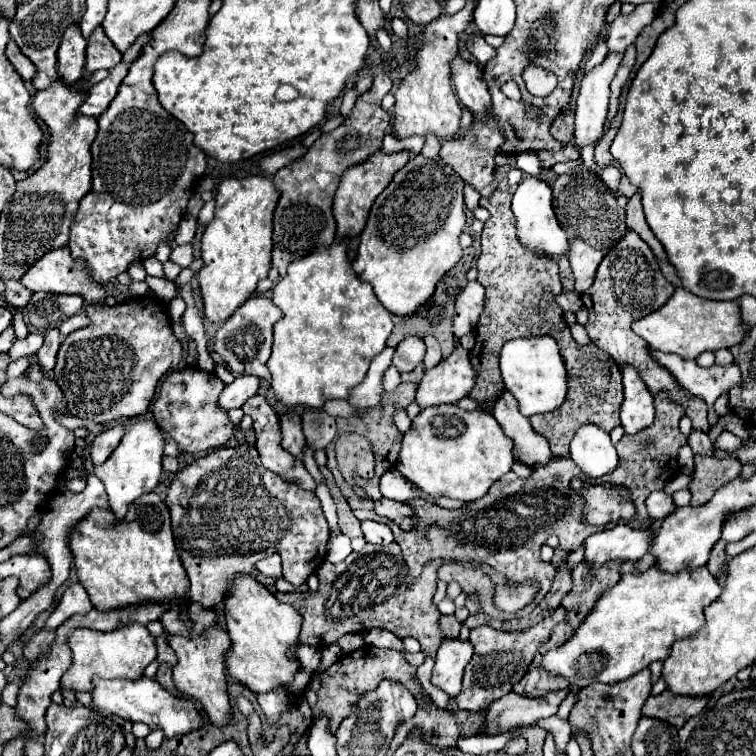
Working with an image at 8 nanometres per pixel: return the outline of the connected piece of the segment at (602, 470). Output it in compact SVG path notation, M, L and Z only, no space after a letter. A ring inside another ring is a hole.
M584 424L572 438L570 444L570 458L576 462L576 466L588 476L588 478L602 478L610 474L618 466L618 454L614 444L610 442L610 434L606 434L602 428L596 428L594 424Z

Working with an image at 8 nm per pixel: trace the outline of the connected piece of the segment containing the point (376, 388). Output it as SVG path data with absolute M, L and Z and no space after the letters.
M386 347L380 354L374 356L366 378L350 390L348 404L352 404L354 408L370 408L372 404L380 402L380 396L384 392L382 390L382 374L392 364L390 360L392 360L394 350L395 348Z

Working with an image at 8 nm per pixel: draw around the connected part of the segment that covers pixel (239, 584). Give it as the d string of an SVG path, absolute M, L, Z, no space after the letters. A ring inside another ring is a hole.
M242 574L230 582L224 598L224 620L232 642L232 648L226 652L226 668L236 680L254 692L268 692L294 680L300 664L286 656L286 648L298 642L300 614L290 604L280 604L250 574Z

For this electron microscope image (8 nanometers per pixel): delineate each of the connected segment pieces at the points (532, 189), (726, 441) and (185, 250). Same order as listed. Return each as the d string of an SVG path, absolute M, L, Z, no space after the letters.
M532 176L524 178L514 192L512 212L514 212L514 218L516 218L518 242L524 244L524 248L534 252L536 256L548 256L548 258L568 256L570 244L568 244L568 238L566 238L564 230L560 228L560 224L556 220L556 214L552 210L552 190L544 180L532 178Z
M729 431L723 432L714 442L716 448L734 452L742 447L742 440Z
M188 244L188 246L176 246L170 252L170 260L174 264L182 266L182 268L188 268L192 264L192 260L194 260L194 256L192 256L192 244Z

